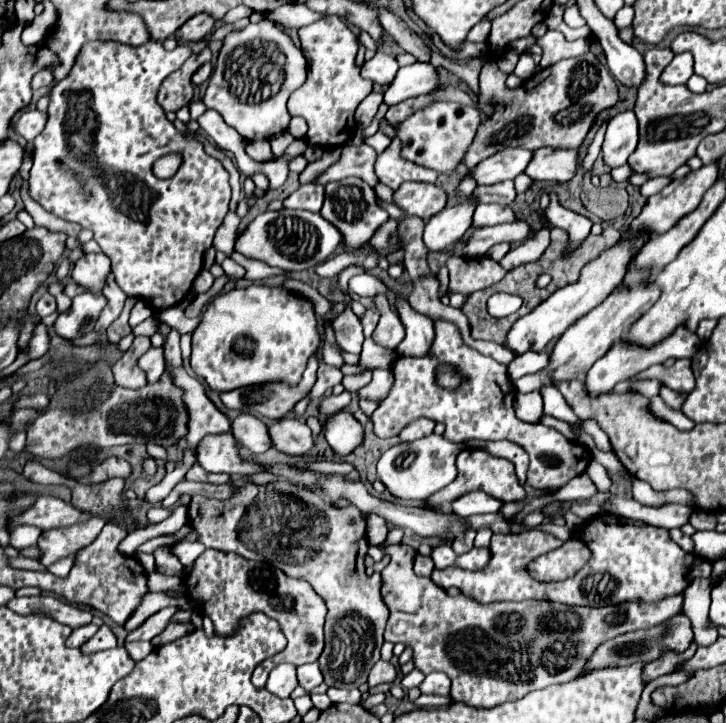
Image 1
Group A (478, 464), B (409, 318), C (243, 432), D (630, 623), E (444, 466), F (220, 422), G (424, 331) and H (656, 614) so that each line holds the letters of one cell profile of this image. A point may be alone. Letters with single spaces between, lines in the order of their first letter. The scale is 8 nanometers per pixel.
A
B G
C
D H
E
F

